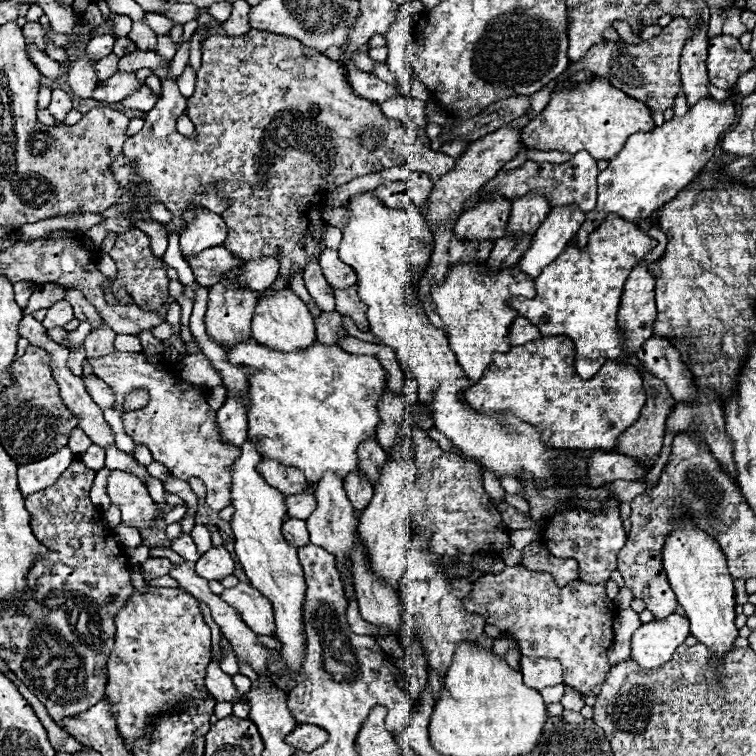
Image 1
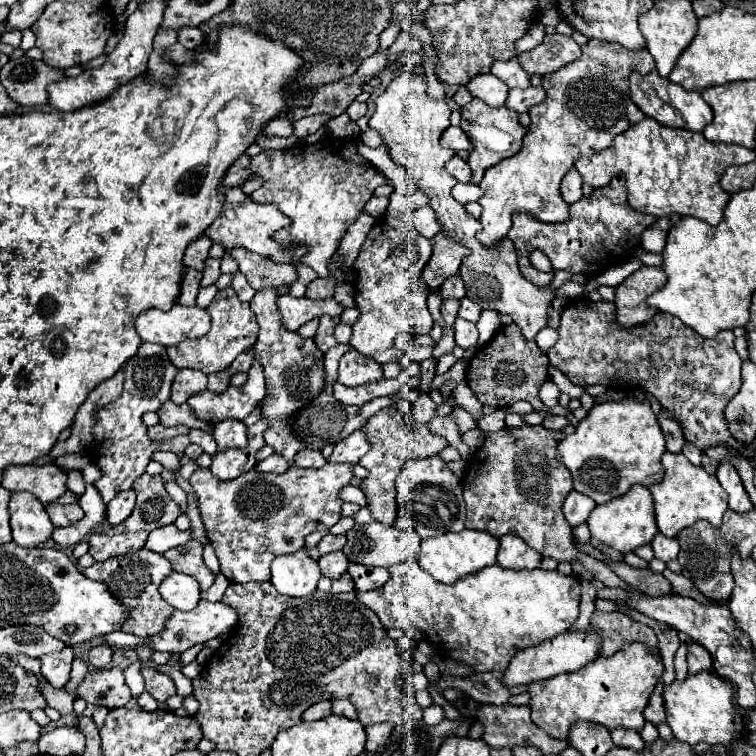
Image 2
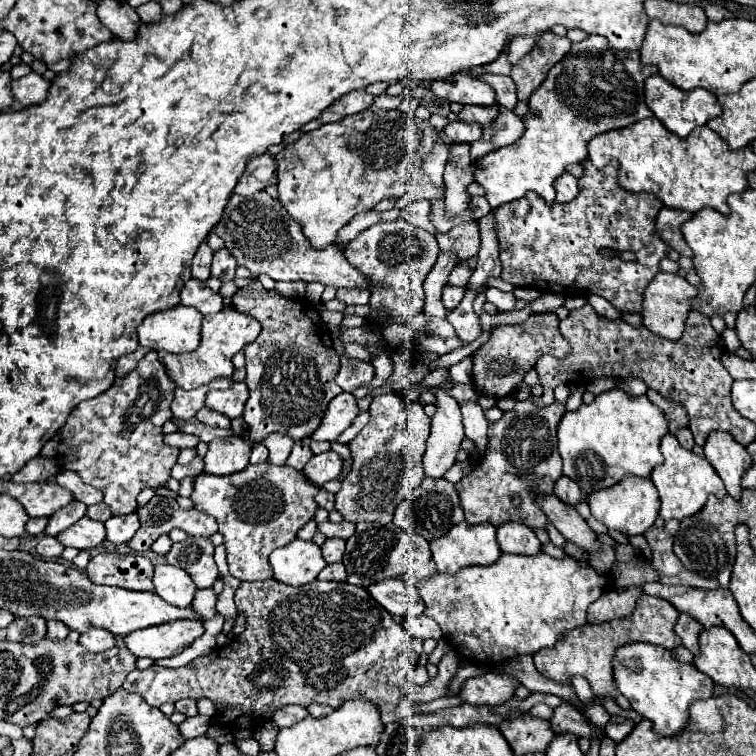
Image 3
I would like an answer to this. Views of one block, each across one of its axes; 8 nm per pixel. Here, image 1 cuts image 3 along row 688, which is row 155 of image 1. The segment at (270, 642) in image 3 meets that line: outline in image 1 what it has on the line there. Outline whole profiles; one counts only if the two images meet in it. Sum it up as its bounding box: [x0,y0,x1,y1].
[124,30,408,290]

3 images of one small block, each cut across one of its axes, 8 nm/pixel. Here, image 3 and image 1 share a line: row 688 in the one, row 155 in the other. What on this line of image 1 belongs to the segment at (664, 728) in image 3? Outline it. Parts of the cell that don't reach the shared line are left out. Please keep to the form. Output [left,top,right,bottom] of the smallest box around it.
[576,88,734,246]

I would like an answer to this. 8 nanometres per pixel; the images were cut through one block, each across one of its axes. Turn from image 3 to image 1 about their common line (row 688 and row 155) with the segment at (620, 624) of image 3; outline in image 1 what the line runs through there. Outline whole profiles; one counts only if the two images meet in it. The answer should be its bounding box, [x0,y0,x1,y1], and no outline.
[522,76,652,160]

